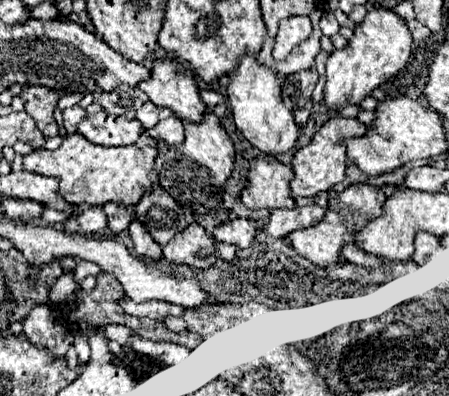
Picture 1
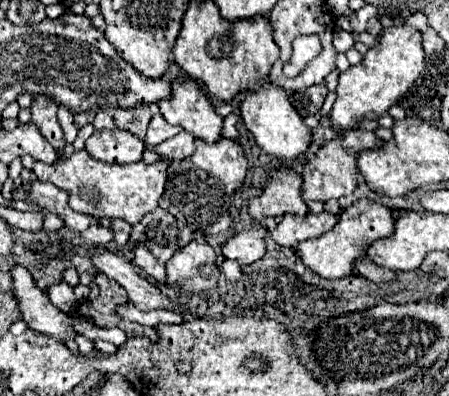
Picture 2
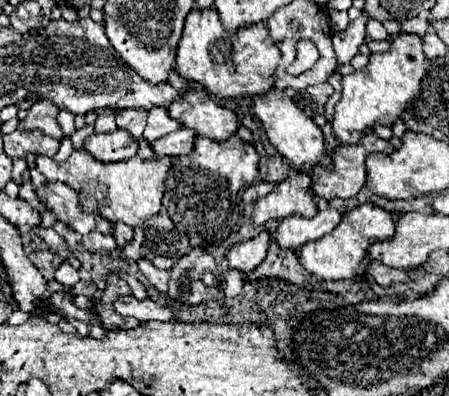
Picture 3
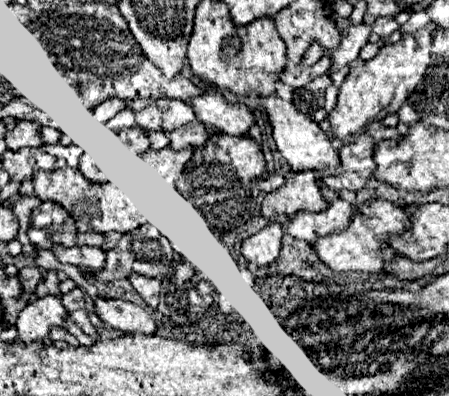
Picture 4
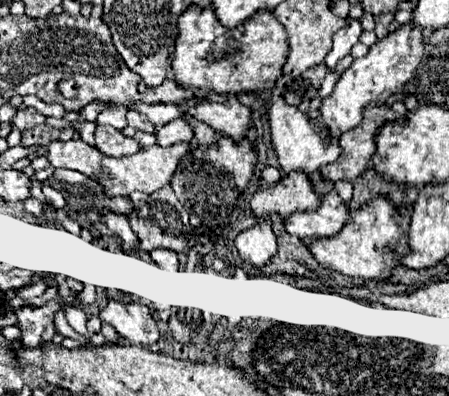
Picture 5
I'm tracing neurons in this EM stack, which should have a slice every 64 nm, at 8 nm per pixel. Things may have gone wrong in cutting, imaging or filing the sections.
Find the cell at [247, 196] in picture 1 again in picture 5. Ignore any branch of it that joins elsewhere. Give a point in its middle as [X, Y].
[293, 193]

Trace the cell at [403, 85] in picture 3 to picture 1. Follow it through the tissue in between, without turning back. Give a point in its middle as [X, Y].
[380, 49]

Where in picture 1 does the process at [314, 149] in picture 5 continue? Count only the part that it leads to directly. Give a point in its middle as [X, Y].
[256, 102]

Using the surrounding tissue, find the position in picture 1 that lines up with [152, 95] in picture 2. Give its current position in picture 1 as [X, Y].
[141, 83]

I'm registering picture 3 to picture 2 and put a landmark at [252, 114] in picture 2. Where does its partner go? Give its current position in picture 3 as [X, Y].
[258, 108]

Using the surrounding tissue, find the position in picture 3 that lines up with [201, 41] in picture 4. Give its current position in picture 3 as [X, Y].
[189, 54]

